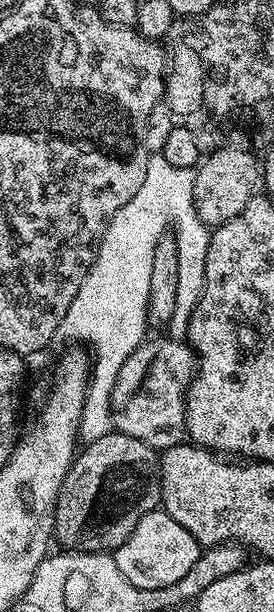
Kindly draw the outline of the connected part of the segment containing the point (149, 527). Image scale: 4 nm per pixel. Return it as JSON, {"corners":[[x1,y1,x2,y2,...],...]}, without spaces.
{"corners":[[155,509,144,513,144,517,136,521,136,529,132,529,128,541,112,552,112,556,120,573,124,573,132,585,146,590,164,589,180,581,196,565,200,548,196,537,192,537,192,533,188,533,180,521,172,521,164,509]]}

